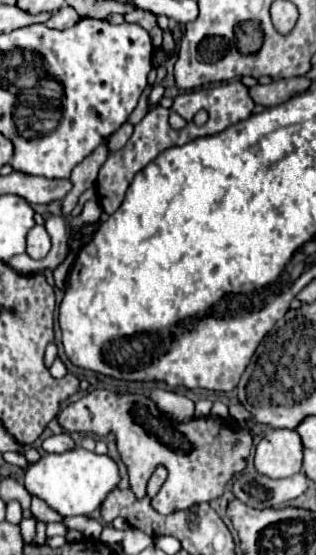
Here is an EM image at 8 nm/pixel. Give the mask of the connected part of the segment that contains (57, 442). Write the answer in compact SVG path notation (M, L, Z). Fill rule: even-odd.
M59 433L59 435L51 435L43 441L43 449L47 453L63 453L67 449L73 449L75 443L73 439L69 437L69 433Z

